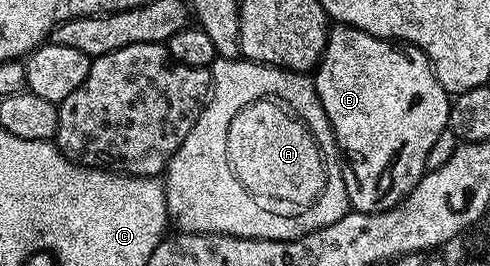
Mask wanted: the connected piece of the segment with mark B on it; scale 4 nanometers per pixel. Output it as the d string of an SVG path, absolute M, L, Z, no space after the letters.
M334 23L329 29L329 37L325 40L325 49L321 55L321 61L317 64L315 71L312 73L313 88L317 92L319 102L329 119L329 130L331 133L332 143L337 145L337 151L340 159L345 159L345 165L340 165L341 180L345 183L344 199L349 201L349 207L355 212L386 212L391 210L399 202L411 194L411 190L418 184L427 171L427 153L431 151L431 146L439 138L439 134L447 131L449 126L449 106L451 103L450 93L443 90L431 62L420 50L411 44L403 44L383 38L375 38L358 28L352 28L346 24Z

